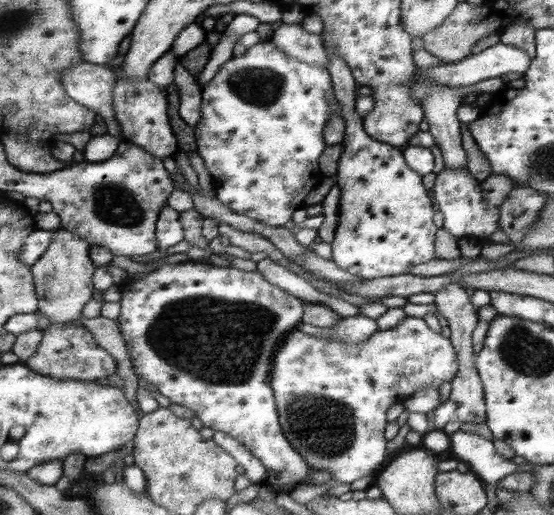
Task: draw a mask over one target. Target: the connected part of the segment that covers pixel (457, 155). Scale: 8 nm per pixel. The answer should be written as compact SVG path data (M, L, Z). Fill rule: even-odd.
M495 77L482 80L480 83L474 85L454 87L452 89L443 87L443 89L431 91L425 101L423 101L422 107L424 107L425 119L428 121L428 124L430 124L429 133L432 135L432 138L434 138L436 146L442 151L446 168L450 168L450 170L467 169L468 157L466 151L463 149L462 132L460 132L461 122L456 115L456 110L462 105L461 99L473 91L481 91L482 94L488 92L497 98L500 91L505 88L504 81L505 78L503 77Z

